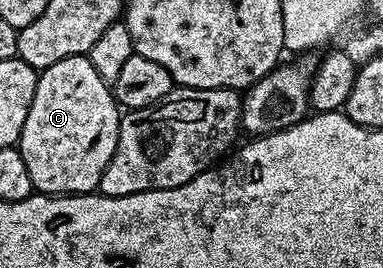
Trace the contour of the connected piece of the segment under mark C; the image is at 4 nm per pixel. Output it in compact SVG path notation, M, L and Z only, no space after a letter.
M88 55L63 58L55 62L55 66L40 69L35 98L31 98L31 110L27 110L27 122L23 122L19 141L23 162L27 162L34 189L47 196L92 193L100 185L103 170L107 170L115 154L122 115L110 85L105 84L99 74L95 74L95 66L91 66Z

